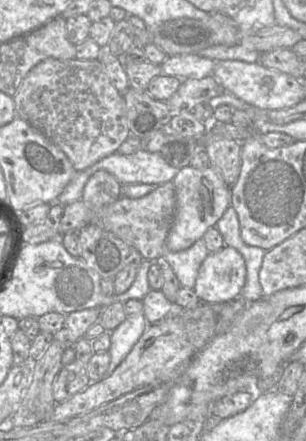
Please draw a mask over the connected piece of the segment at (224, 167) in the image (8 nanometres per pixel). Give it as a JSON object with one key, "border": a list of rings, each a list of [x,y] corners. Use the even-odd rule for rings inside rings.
{"border":[[[218,139],[208,143],[205,150],[214,168],[230,188],[236,183],[241,168],[241,143],[230,139]]]}

